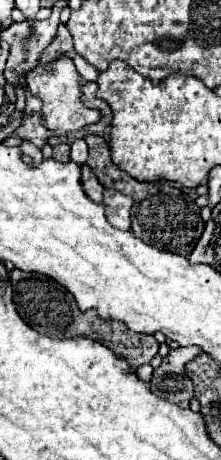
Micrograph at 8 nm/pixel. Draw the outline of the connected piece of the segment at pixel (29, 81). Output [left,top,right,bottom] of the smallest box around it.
[26,54,102,136]

